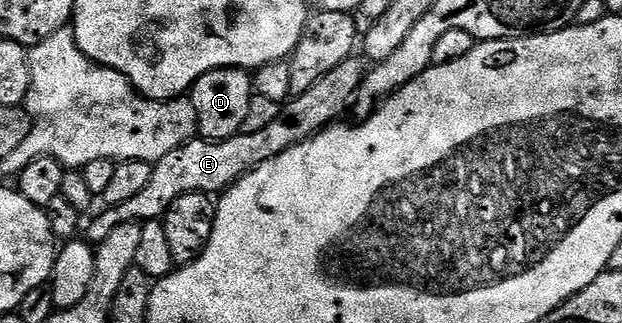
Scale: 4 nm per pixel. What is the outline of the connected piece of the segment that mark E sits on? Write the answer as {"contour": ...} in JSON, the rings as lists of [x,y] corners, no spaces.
{"contour":[[[356,58],[346,59],[338,66],[334,66],[330,74],[314,82],[310,90],[293,95],[262,131],[241,131],[228,140],[193,138],[188,143],[178,146],[178,150],[170,150],[166,158],[152,164],[150,183],[144,187],[142,194],[130,198],[130,202],[105,207],[103,209],[105,212],[101,216],[94,217],[89,224],[87,221],[87,239],[99,242],[105,240],[115,228],[123,224],[131,224],[133,221],[159,220],[168,211],[174,198],[182,194],[223,193],[245,174],[262,166],[262,162],[282,154],[287,148],[293,148],[295,144],[300,144],[303,140],[316,135],[317,132],[323,132],[325,128],[335,125],[343,117],[340,115],[343,114],[344,107],[351,102],[352,95],[361,91],[365,71],[365,65],[360,65]]]}

